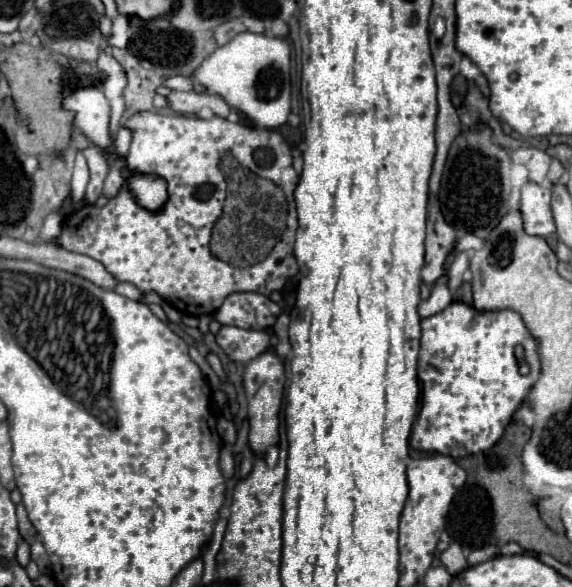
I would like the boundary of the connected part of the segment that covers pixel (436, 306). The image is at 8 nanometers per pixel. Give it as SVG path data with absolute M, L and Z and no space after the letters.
M440 278L440 280L434 284L434 290L432 290L430 298L424 300L424 302L418 306L418 314L420 314L420 318L434 316L434 314L442 312L450 302L452 302L452 294L450 294L450 290L448 290L448 278Z

